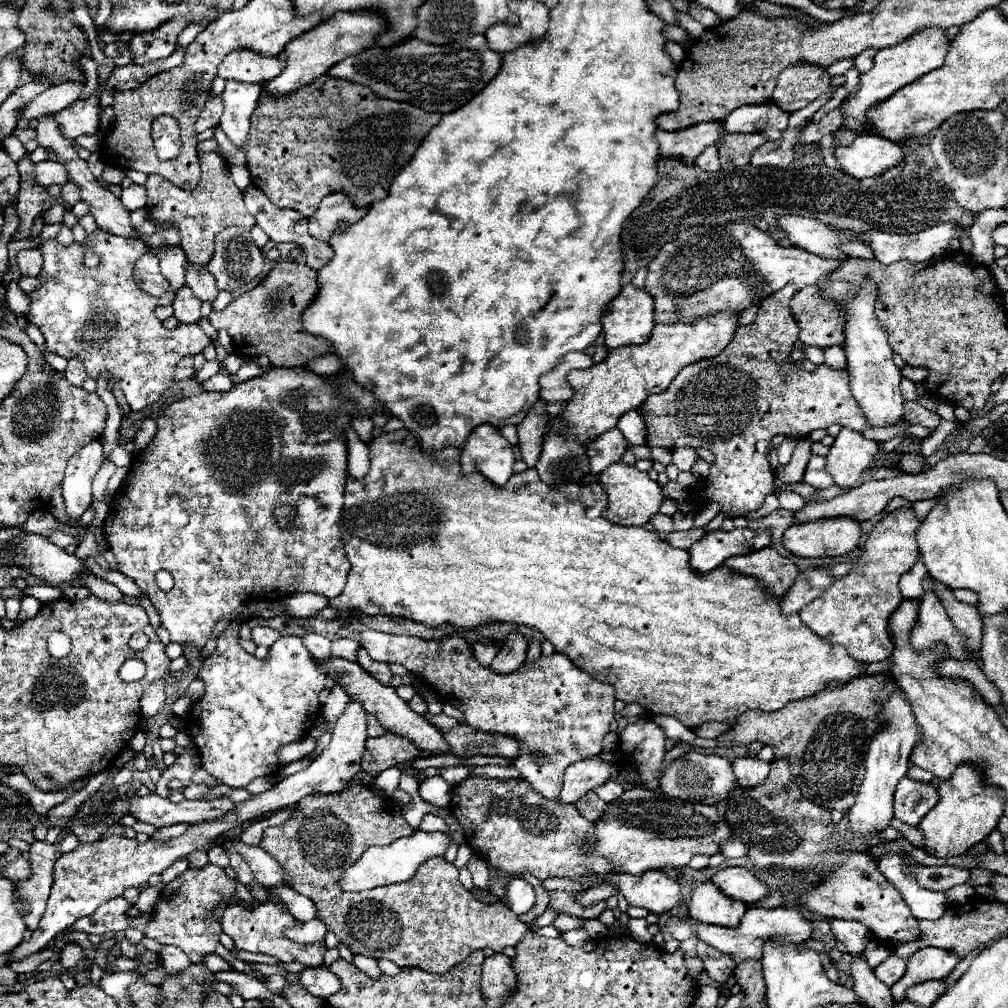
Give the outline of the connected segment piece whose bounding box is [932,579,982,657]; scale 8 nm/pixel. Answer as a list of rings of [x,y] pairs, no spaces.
[[[932,579],[932,591],[940,597],[948,617],[952,619],[954,627],[968,639],[974,657],[978,657],[978,649],[980,649],[980,639],[982,639],[982,621],[980,615],[976,613],[974,605],[962,603],[956,597],[952,597],[952,589],[948,589],[944,583],[936,583],[936,579]]]

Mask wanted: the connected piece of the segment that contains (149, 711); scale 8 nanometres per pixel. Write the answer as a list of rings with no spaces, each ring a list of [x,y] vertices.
[[[159,679],[154,681],[148,689],[146,689],[140,701],[141,715],[144,718],[151,718],[160,713],[166,703],[165,681]]]

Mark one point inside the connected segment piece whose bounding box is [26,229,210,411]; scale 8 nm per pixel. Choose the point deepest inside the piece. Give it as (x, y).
(100, 316)

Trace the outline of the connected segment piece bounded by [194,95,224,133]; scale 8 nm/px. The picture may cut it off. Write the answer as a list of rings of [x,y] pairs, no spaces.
[[[212,95],[212,97],[206,101],[206,105],[204,105],[204,109],[202,109],[202,113],[200,113],[200,117],[198,117],[194,129],[200,133],[200,131],[204,131],[204,129],[208,129],[208,127],[218,127],[222,111],[224,111],[222,95]]]

